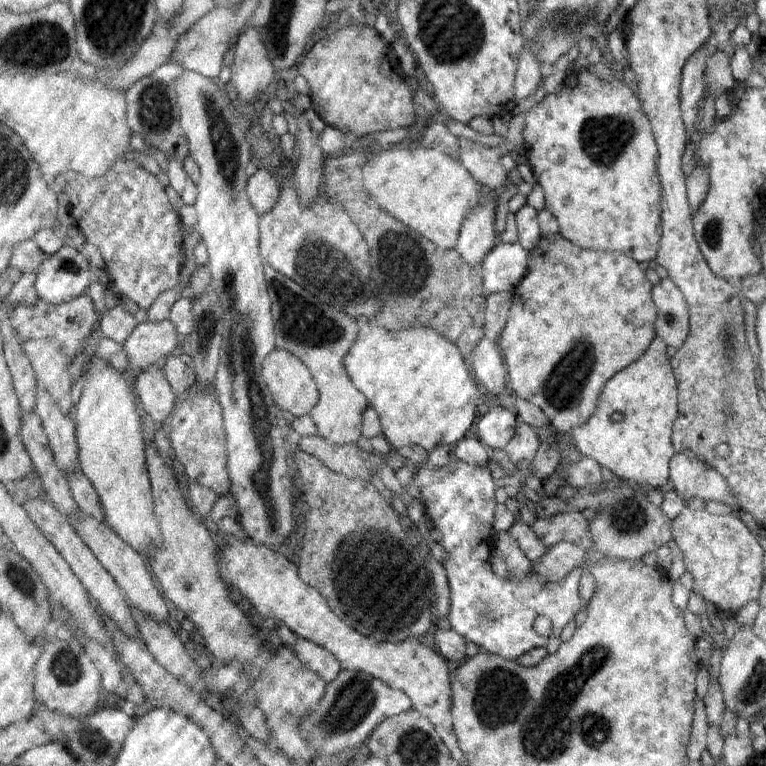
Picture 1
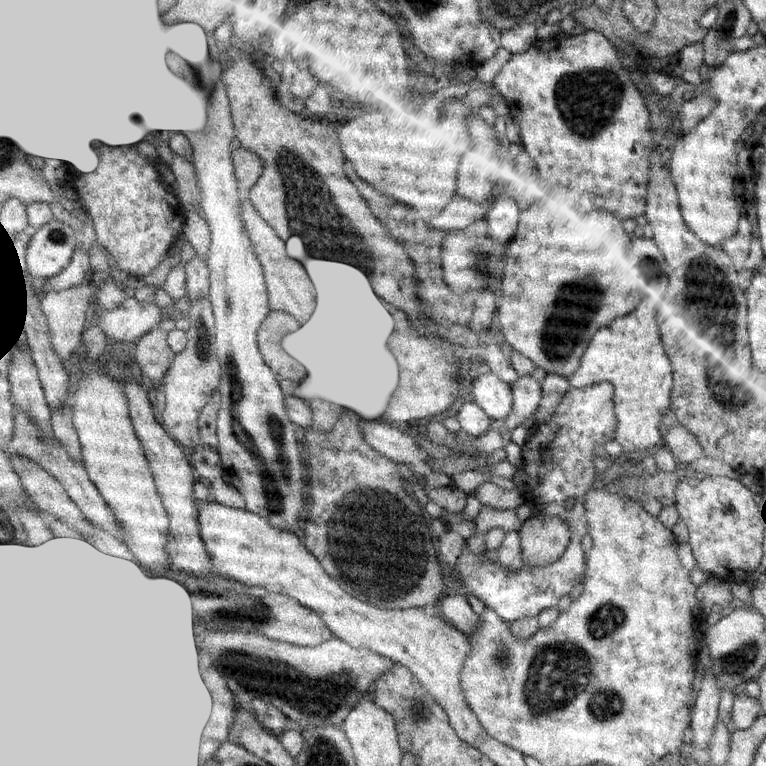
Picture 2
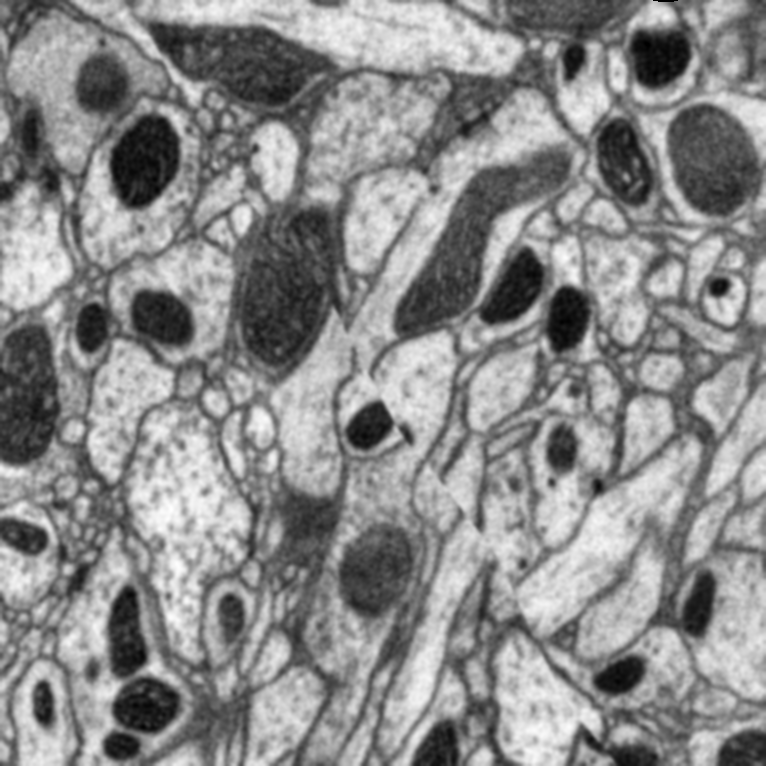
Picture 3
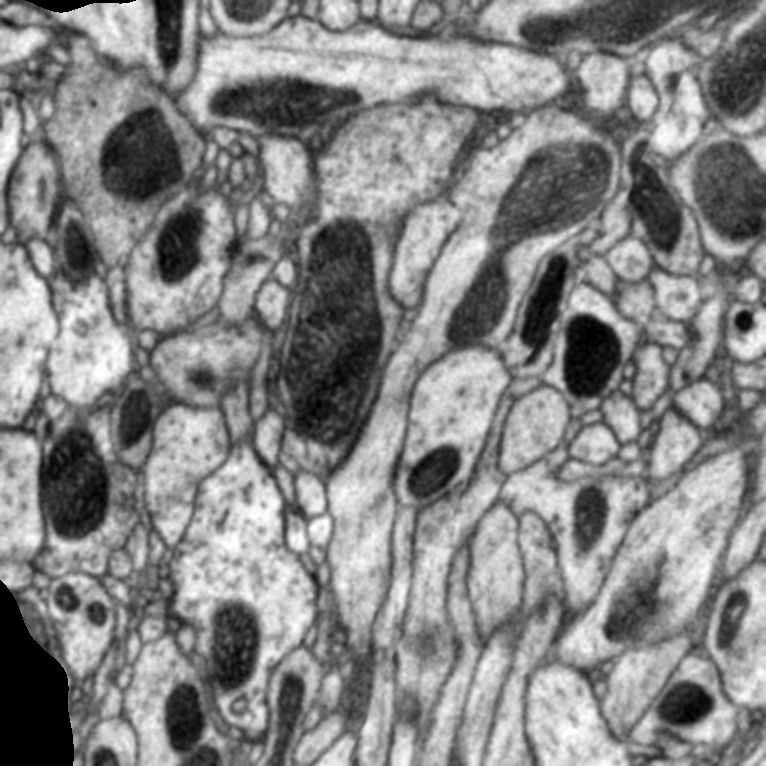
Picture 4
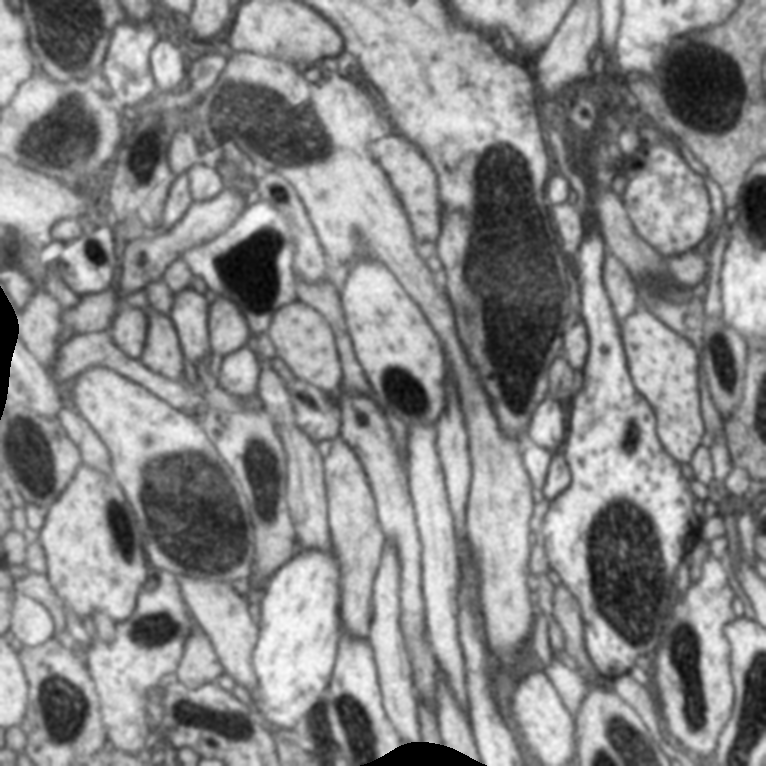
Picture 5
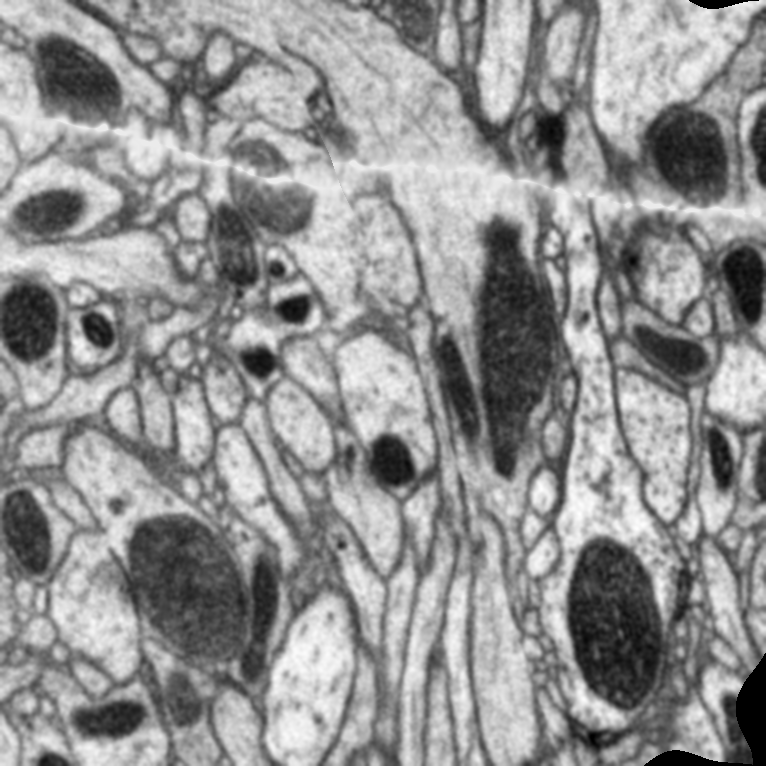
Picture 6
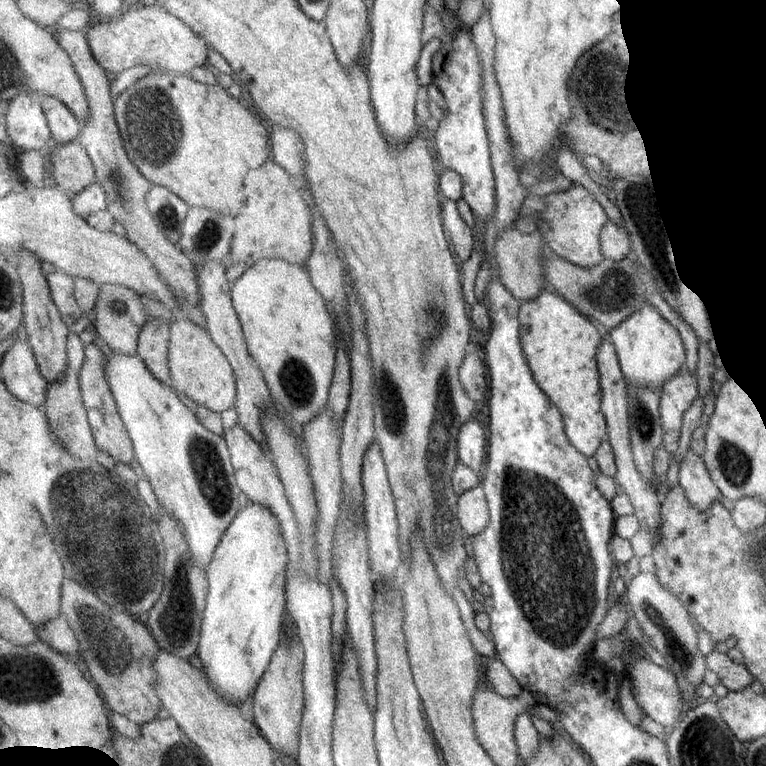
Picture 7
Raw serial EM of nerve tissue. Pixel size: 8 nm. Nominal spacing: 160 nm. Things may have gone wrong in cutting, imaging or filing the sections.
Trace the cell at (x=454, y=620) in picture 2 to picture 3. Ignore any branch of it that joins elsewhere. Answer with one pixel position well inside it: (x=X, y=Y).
(x=275, y=656)

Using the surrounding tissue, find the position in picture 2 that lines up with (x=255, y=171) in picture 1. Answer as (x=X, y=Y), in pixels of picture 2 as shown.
(x=247, y=137)

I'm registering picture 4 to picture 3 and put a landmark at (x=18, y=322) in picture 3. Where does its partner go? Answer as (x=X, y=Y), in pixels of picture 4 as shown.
(x=70, y=392)

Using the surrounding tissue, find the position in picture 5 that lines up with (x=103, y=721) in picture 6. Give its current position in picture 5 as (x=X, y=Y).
(x=110, y=643)

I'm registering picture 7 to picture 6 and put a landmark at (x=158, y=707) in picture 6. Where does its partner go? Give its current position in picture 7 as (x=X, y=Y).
(x=85, y=661)

